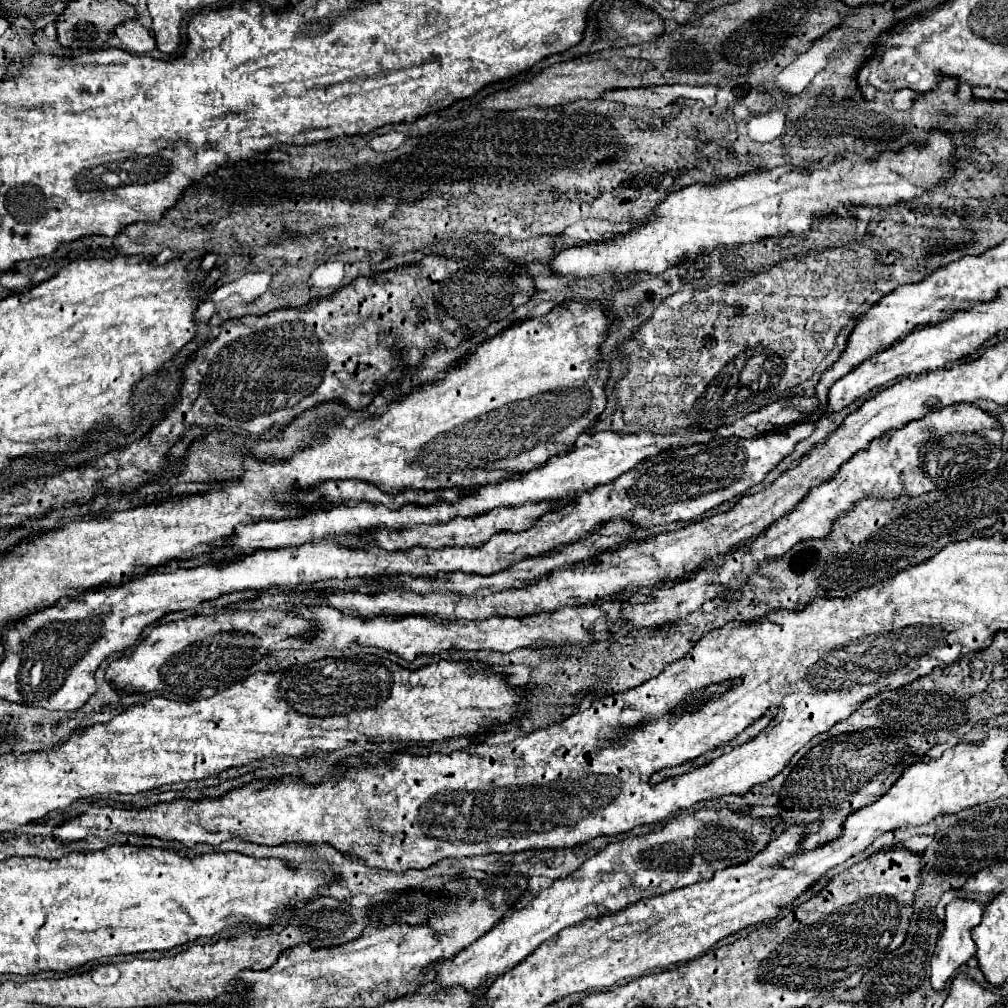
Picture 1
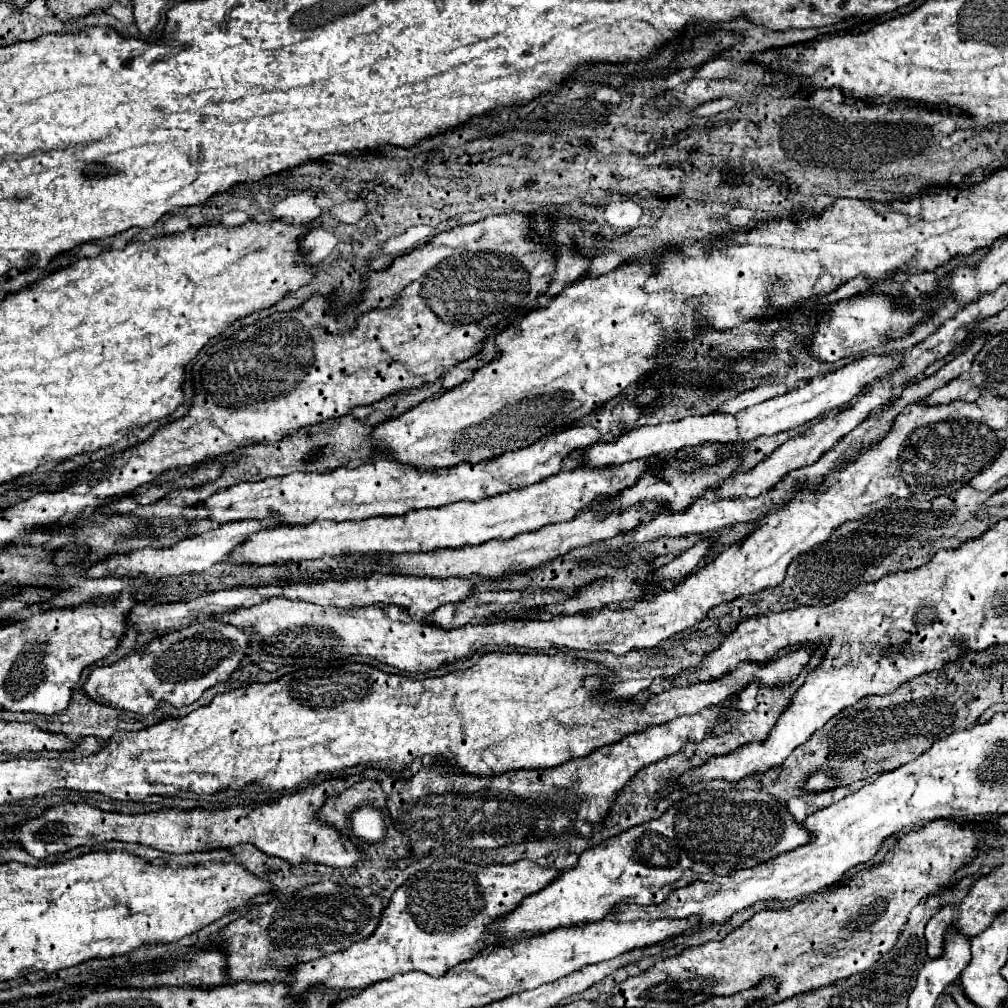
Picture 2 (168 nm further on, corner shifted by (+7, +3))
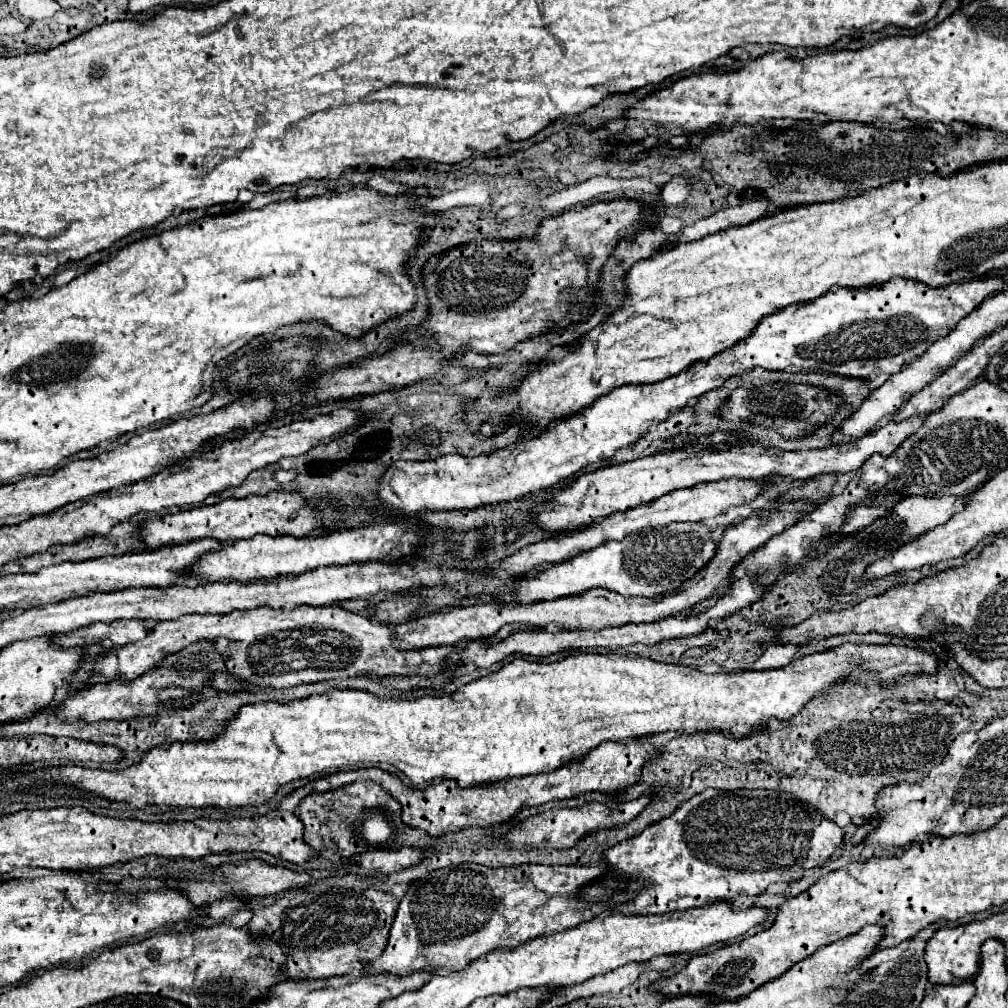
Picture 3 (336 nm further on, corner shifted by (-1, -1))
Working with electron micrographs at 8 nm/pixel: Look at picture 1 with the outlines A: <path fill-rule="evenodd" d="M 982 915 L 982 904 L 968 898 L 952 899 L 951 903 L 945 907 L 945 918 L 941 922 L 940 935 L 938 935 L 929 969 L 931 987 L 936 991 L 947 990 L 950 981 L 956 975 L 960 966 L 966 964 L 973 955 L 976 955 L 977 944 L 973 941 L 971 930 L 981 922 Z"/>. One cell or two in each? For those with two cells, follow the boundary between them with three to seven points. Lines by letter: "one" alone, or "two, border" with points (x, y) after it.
A: one

